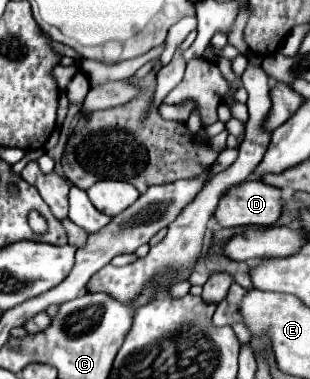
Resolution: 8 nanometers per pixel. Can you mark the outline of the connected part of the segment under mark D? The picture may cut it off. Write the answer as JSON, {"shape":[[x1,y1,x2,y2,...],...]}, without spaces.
{"shape":[[242,182,214,212,220,226,272,226,282,214,282,190,266,182]]}

